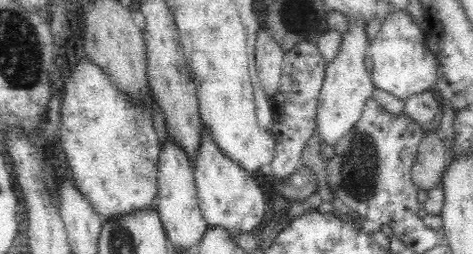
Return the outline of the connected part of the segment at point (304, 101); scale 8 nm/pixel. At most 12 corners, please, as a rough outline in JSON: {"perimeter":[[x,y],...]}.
{"perimeter":[[292,46],[273,106],[275,179],[301,165],[317,125],[326,60]]}

